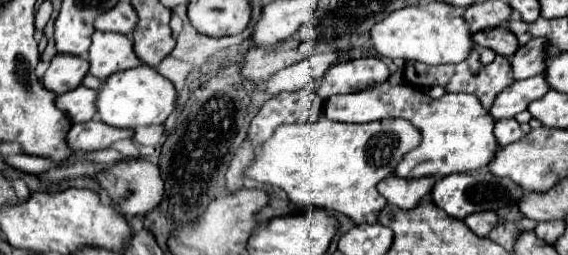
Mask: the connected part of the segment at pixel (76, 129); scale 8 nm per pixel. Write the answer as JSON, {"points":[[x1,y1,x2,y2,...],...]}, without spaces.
{"points":[[92,119,88,123,74,123,68,133,68,145,74,151,96,151,96,149,108,149,120,139,130,139,134,135,132,129,118,129,104,125,98,119]]}

